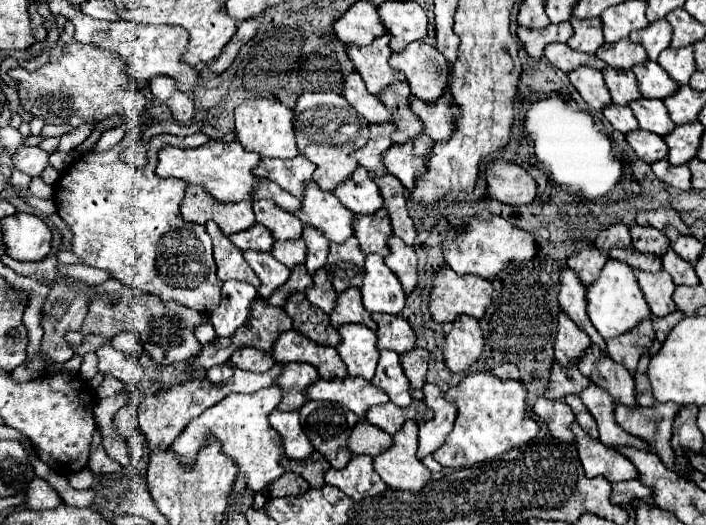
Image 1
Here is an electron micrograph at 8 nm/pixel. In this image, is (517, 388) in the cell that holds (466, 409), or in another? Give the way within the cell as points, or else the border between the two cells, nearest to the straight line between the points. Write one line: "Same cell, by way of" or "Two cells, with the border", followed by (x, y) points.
Same cell, by way of (491, 404)

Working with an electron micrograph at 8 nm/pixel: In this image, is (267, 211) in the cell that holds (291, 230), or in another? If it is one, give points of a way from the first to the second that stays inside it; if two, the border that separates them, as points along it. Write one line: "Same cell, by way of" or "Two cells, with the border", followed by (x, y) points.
Same cell, by way of (281, 217)

